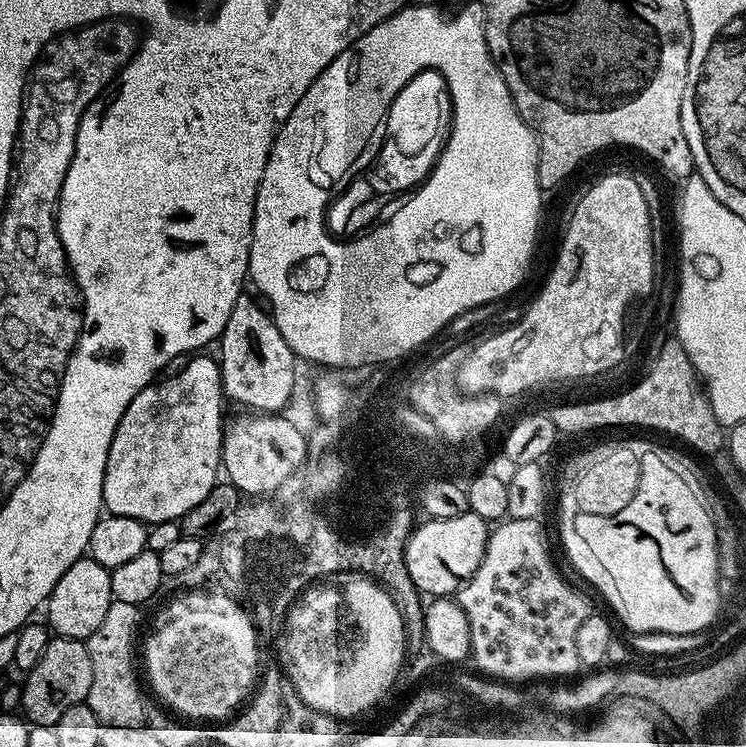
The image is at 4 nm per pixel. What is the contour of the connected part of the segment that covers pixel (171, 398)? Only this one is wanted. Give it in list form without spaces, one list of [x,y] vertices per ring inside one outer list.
[[[193,355],[178,374],[157,379],[141,390],[134,402],[130,402],[126,414],[122,414],[106,458],[104,475],[104,508],[111,515],[134,518],[149,526],[167,520],[179,521],[216,487],[222,472],[220,451],[224,445],[226,397],[219,363],[213,357],[211,360],[200,355]]]

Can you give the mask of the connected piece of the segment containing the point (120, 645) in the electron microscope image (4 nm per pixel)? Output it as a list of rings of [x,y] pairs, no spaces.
[[[113,600],[110,608],[94,634],[87,638],[92,681],[88,691],[87,705],[100,719],[101,724],[110,727],[141,727],[146,720],[146,703],[136,681],[136,664],[132,661],[134,630],[138,622],[139,607],[132,603]]]

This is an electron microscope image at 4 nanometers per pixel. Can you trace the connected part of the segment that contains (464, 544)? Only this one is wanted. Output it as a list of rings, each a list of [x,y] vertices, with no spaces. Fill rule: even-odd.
[[[468,511],[456,518],[425,519],[425,524],[413,527],[404,551],[406,566],[417,593],[425,592],[428,598],[448,598],[460,591],[460,587],[478,570],[484,557],[489,521]]]

